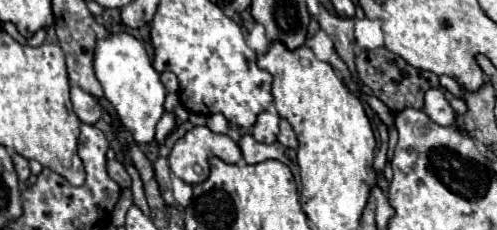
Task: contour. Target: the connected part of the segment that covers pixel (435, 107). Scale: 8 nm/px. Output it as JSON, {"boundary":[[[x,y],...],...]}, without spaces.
{"boundary":[[[427,90],[425,94],[425,104],[423,104],[423,112],[439,126],[453,126],[455,122],[455,112],[449,106],[449,102],[445,100],[441,90]]]}

